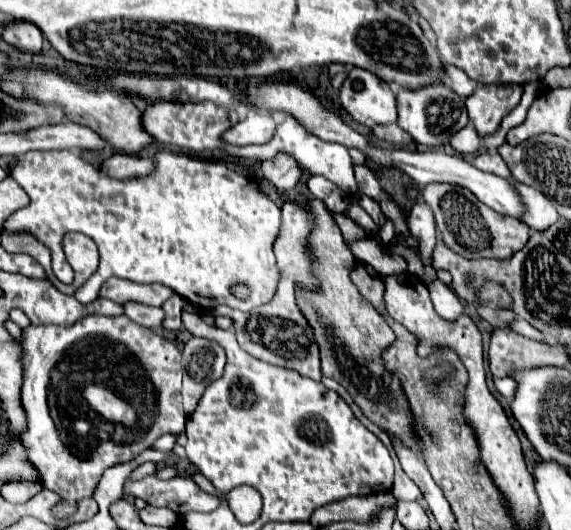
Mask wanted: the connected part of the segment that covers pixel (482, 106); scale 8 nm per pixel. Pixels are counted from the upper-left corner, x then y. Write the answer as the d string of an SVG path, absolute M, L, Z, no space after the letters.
M478 86L474 94L466 98L470 122L480 136L494 134L502 118L520 104L520 98L522 86Z

